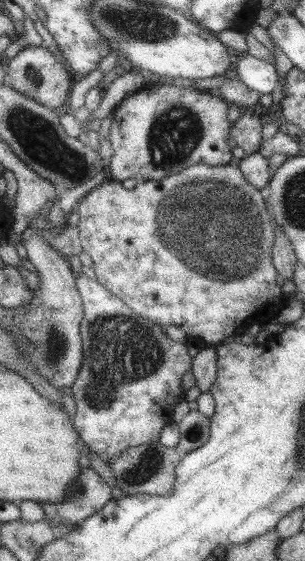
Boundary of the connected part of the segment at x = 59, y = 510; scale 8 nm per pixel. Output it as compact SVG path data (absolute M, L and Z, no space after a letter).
M90 467L80 469L73 483L64 491L64 499L56 503L39 503L46 514L46 521L66 520L67 523L80 524L89 515L95 514L110 501L110 487Z

